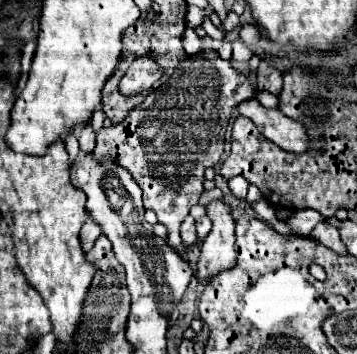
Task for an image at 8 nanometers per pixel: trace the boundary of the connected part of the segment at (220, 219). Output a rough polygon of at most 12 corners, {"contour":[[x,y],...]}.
{"contour":[[207,206],[213,230],[201,244],[197,280],[237,266],[233,212]]}

